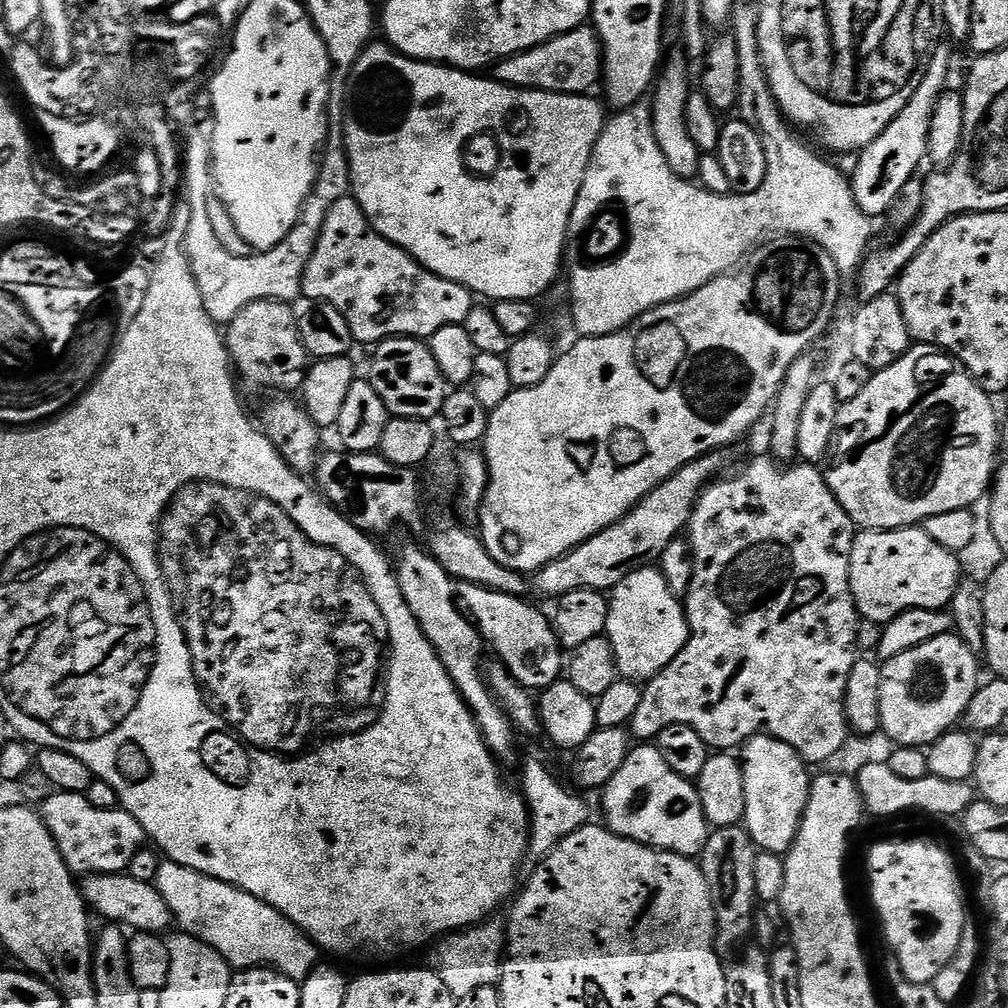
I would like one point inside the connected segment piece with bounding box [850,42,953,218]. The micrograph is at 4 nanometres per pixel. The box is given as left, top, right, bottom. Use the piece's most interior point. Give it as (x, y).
(886, 166)

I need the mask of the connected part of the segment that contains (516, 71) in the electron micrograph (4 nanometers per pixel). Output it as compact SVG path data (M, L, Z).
M581 26L548 40L545 44L534 46L525 52L519 52L516 56L505 56L494 68L495 79L502 84L508 84L511 88L529 88L535 92L561 92L571 96L588 94L592 87L599 85L604 71L604 48L600 44L600 35L591 26Z

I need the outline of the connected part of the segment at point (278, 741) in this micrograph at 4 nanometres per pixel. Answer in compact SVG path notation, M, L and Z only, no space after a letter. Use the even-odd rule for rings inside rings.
M209 480L193 482L180 489L160 519L158 543L164 580L172 591L180 623L184 626L184 637L192 655L192 669L200 684L200 691L213 712L217 712L245 744L273 754L300 754L309 747L307 744L312 736L320 736L323 732L332 732L328 734L337 737L350 736L365 732L376 721L378 710L384 707L384 688L376 688L376 683L382 680L388 631L382 610L374 602L360 571L348 563L342 554L338 554L338 550L314 543L278 505L265 496Z

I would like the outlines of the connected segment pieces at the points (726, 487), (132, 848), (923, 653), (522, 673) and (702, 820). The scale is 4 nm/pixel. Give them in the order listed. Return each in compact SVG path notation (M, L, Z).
M767 455L764 456L750 461L745 466L744 472L738 473L733 480L717 479L700 493L700 500L692 511L692 518L686 529L687 539L696 557L696 573L690 582L690 590L686 597L690 635L686 646L676 655L674 662L670 662L670 666L666 666L653 680L643 685L644 697L642 702L638 702L638 710L632 719L630 732L635 739L636 736L640 739L637 741L652 742L658 734L662 734L662 730L666 730L666 726L688 724L694 730L698 730L698 734L702 734L702 738L712 750L736 750L747 744L752 737L763 733L766 736L773 736L775 740L786 742L804 761L815 766L823 760L830 759L831 756L838 755L843 750L848 736L850 737L844 703L846 682L850 678L854 662L858 659L856 647L858 613L848 585L847 556L850 554L852 540L858 529L852 523L850 514L842 510L842 502L834 498L828 485L827 475L817 465L796 462L791 466L785 466Z
M53 791L52 797L42 805L44 824L50 830L66 866L74 874L95 874L98 872L127 873L130 858L138 854L140 848L145 847L146 837L144 827L123 808L99 808L88 801L87 795L78 792Z
M955 634L922 642L898 658L883 661L880 732L888 735L893 745L924 748L953 731L982 683L979 663L977 653Z
M461 583L458 588L458 600L476 627L480 629L480 634L490 645L491 651L493 648L500 655L497 656L499 663L508 669L508 673L516 679L521 688L543 690L565 675L566 649L560 644L556 627L547 615L544 617L534 605L527 604L527 599L495 592L489 588L483 588L480 584Z
M655 746L636 747L629 751L626 762L622 762L622 770L618 770L602 789L603 819L607 827L627 840L637 840L649 848L659 848L661 852L699 857L708 841L710 825L704 816L695 783L670 770L666 758L662 758Z

